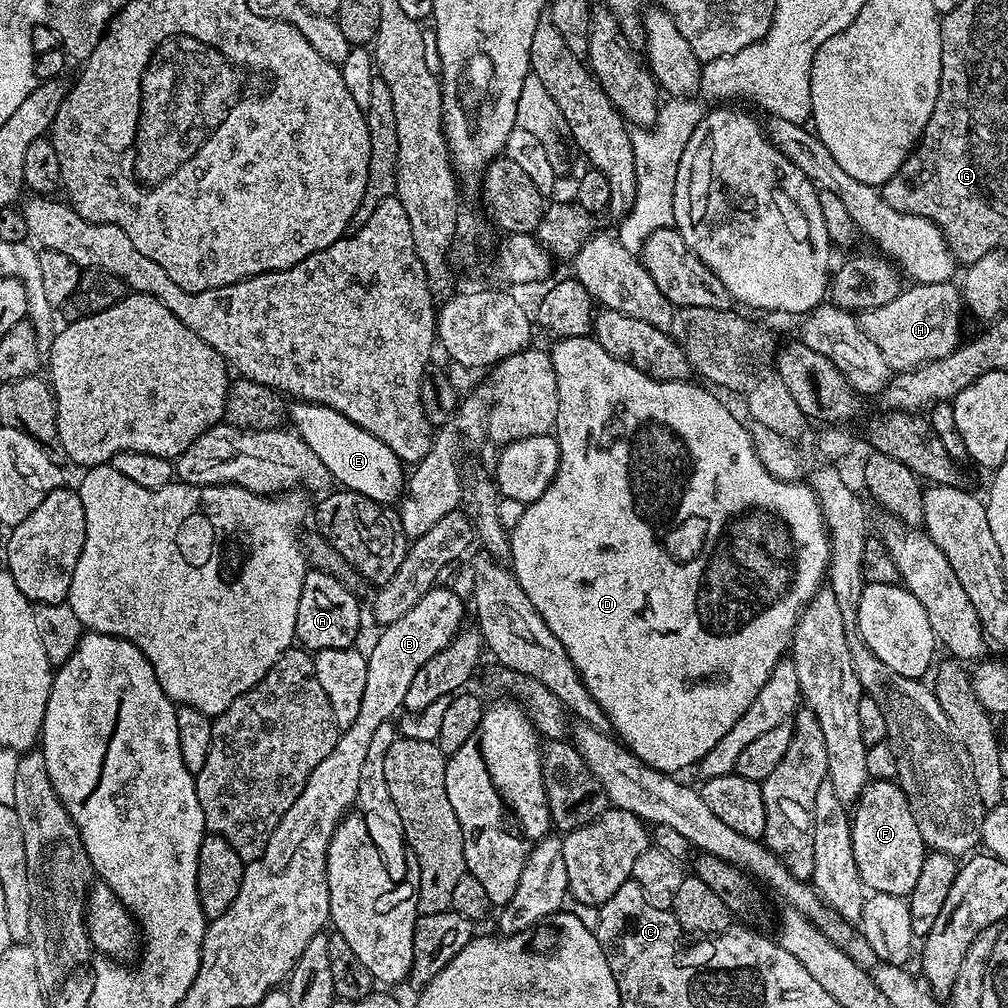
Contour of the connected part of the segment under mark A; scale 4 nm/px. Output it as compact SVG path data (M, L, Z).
M310 570L302 582L302 598L298 598L298 618L296 619L296 640L305 649L313 653L331 648L350 648L357 643L356 635L360 632L360 604L356 601L357 593L348 588L336 576L328 572Z

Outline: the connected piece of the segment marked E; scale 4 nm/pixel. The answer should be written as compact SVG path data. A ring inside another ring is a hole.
M309 400L293 405L290 408L291 427L306 442L306 446L318 454L329 477L335 483L337 480L341 489L357 492L385 506L395 505L401 499L406 488L406 468L386 442L374 438L374 434L362 430L362 426L350 422L350 418L338 414L338 410L330 410L330 406L312 404Z

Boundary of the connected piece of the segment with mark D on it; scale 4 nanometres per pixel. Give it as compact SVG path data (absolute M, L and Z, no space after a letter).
M591 335L566 336L553 344L556 345L550 348L550 355L558 382L554 435L560 447L560 465L542 498L527 505L522 518L518 518L518 526L510 529L510 568L554 638L566 646L566 654L570 654L570 662L574 662L586 690L608 715L609 725L623 745L654 770L680 774L691 764L699 765L701 758L718 746L726 730L750 710L750 702L758 698L758 690L766 686L766 678L770 678L776 663L785 659L800 615L826 580L828 556L832 552L828 526L807 483L774 478L758 462L745 421L740 421L715 396L715 391L688 380L653 380L624 360L606 354L599 340Z

